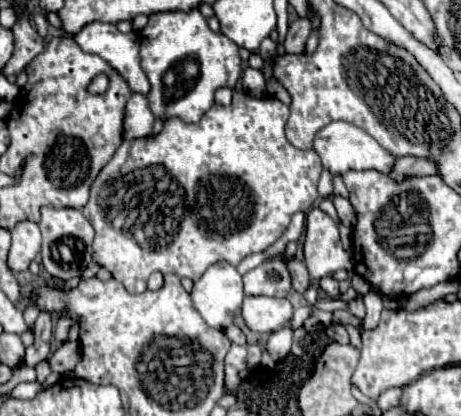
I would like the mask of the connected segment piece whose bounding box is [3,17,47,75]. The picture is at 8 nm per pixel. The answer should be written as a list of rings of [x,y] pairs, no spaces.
[[[19,17],[19,21],[13,27],[13,33],[15,33],[15,51],[9,63],[3,67],[5,75],[21,73],[47,47],[47,41],[37,33],[37,29],[31,27],[29,19],[25,17]]]

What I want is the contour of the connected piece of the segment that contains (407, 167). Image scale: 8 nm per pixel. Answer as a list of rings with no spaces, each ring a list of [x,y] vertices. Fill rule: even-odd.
[[[401,157],[399,163],[395,163],[393,171],[389,173],[395,179],[403,179],[403,175],[435,175],[439,171],[439,165],[429,157]]]

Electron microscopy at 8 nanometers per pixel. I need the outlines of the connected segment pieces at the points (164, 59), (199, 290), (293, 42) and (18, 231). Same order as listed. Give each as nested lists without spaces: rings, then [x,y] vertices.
[[[199,9],[189,13],[153,13],[147,27],[139,33],[139,39],[141,67],[151,83],[147,95],[149,107],[163,121],[181,117],[187,123],[197,123],[213,105],[213,93],[219,87],[233,89],[241,77],[239,47],[225,35],[213,33]]]
[[[229,263],[211,265],[191,291],[193,307],[203,315],[205,323],[223,331],[241,313],[243,283]]]
[[[297,19],[289,25],[289,31],[287,31],[287,37],[285,37],[285,51],[287,53],[305,53],[305,43],[307,43],[307,37],[309,37],[309,31],[311,31],[311,21],[309,19]]]
[[[21,221],[15,225],[11,235],[13,235],[13,243],[9,249],[7,265],[11,271],[25,271],[41,247],[39,225],[31,221]]]

